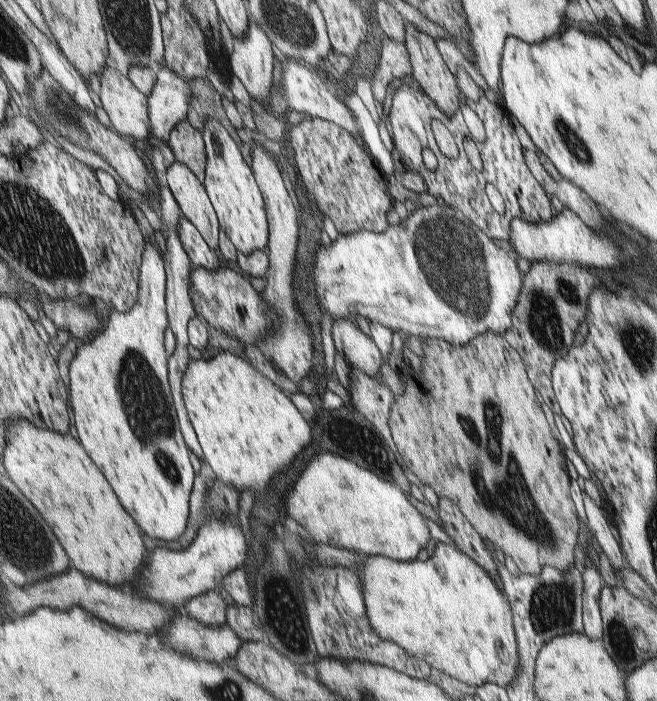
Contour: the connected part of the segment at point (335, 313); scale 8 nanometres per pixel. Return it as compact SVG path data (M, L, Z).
M436 204L436 206L426 206L426 208L418 208L409 212L408 218L402 220L396 226L388 226L386 231L366 231L362 233L341 235L338 239L332 241L332 244L325 248L320 245L316 254L316 264L314 266L314 286L316 287L316 294L320 300L320 308L322 313L329 313L334 319L338 317L349 317L355 320L355 314L361 314L370 322L382 324L392 332L402 331L407 336L417 336L426 340L444 340L452 343L455 346L466 345L470 340L474 339L480 334L486 332L497 333L504 335L514 322L514 309L519 303L519 298L522 295L520 288L522 285L522 274L518 270L518 264L512 256L508 256L506 250L498 248L492 240L474 223L472 223L466 216L451 207Z

